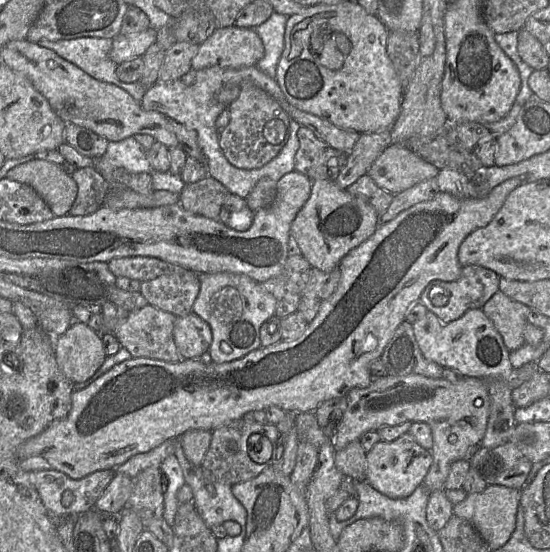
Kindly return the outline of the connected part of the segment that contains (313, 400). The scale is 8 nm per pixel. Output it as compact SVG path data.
M513 177L505 180L494 187L482 198L458 198L449 193L438 192L437 195L428 201L420 202L398 214L394 219L381 223L375 232L363 243L348 252L338 265L341 278L335 292L325 300L316 317L307 324L304 332L295 340L280 342L261 346L251 351L244 357L225 363L204 363L200 359L184 359L178 362L166 362L163 360L144 357L131 357L119 364L114 365L106 373L101 375L91 384L79 391L73 391L71 395L71 409L66 418L51 424L42 433L28 439L21 444L17 450L19 466L22 470L33 472L37 470L57 470L66 474L72 479L81 479L93 472L114 469L123 464L130 457L148 452L159 446L165 440L179 438L184 432L192 429L214 430L221 425L228 424L242 418L249 411L264 410L269 406L277 406L284 411L292 412L314 412L324 401L345 396L350 390L366 387L372 381L369 372L369 364L379 359L392 338L398 326L405 321L405 316L410 308L419 301L422 292L433 281L452 282L459 278L463 266L458 261L458 249L463 240L474 230L485 227L492 220L495 214L502 207L506 197L518 186L524 183L523 178Z

